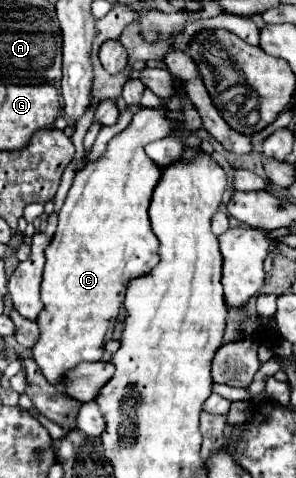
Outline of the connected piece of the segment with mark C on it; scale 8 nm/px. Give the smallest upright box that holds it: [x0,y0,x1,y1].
[32,87,202,391]

